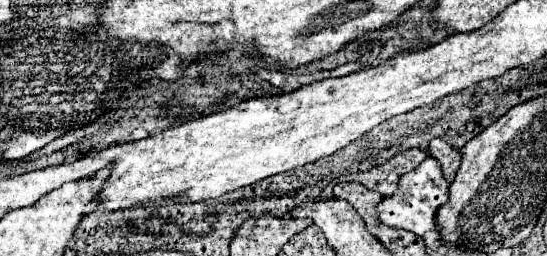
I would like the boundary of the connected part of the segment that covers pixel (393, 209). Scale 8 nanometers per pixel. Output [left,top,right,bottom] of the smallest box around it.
[377,157,449,235]

